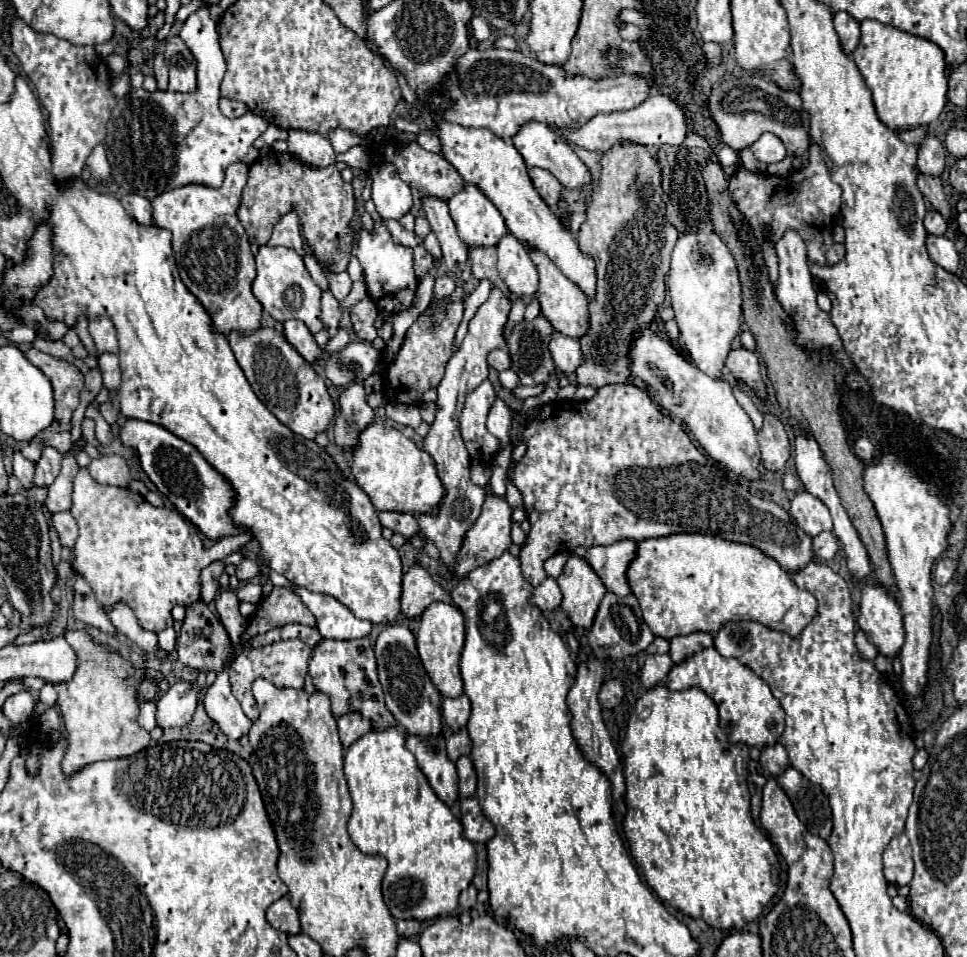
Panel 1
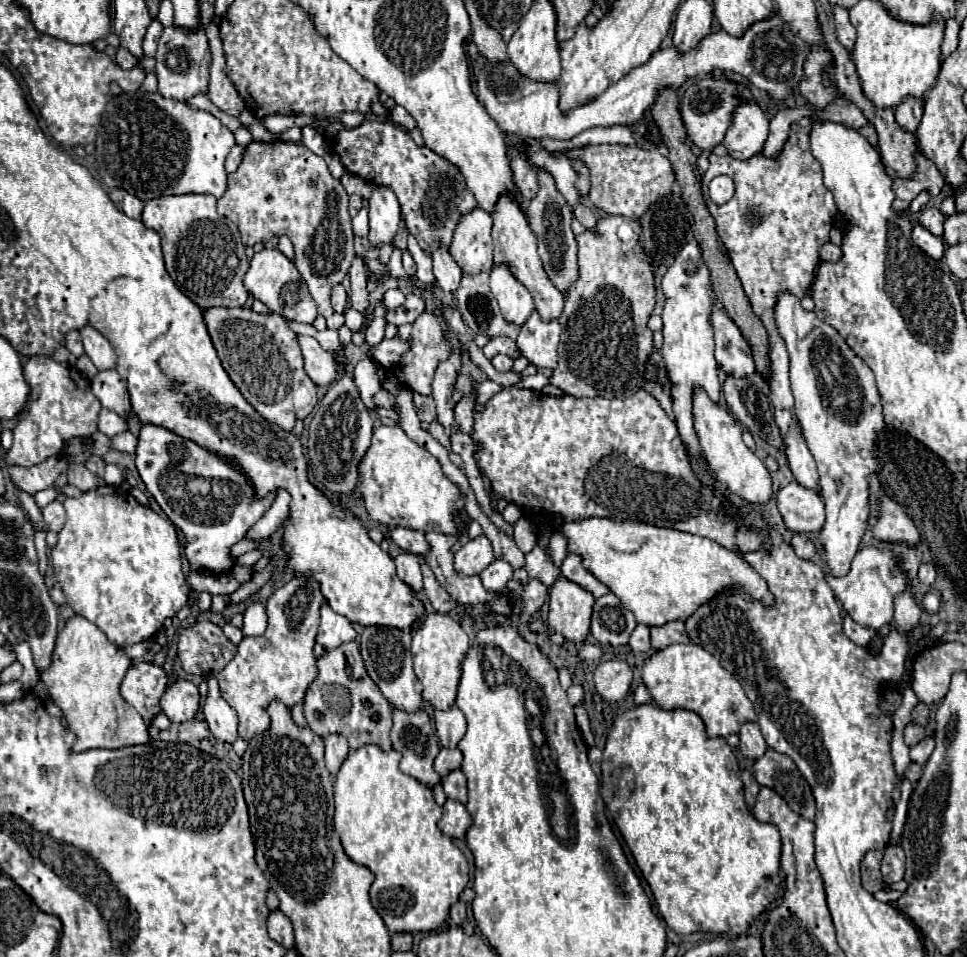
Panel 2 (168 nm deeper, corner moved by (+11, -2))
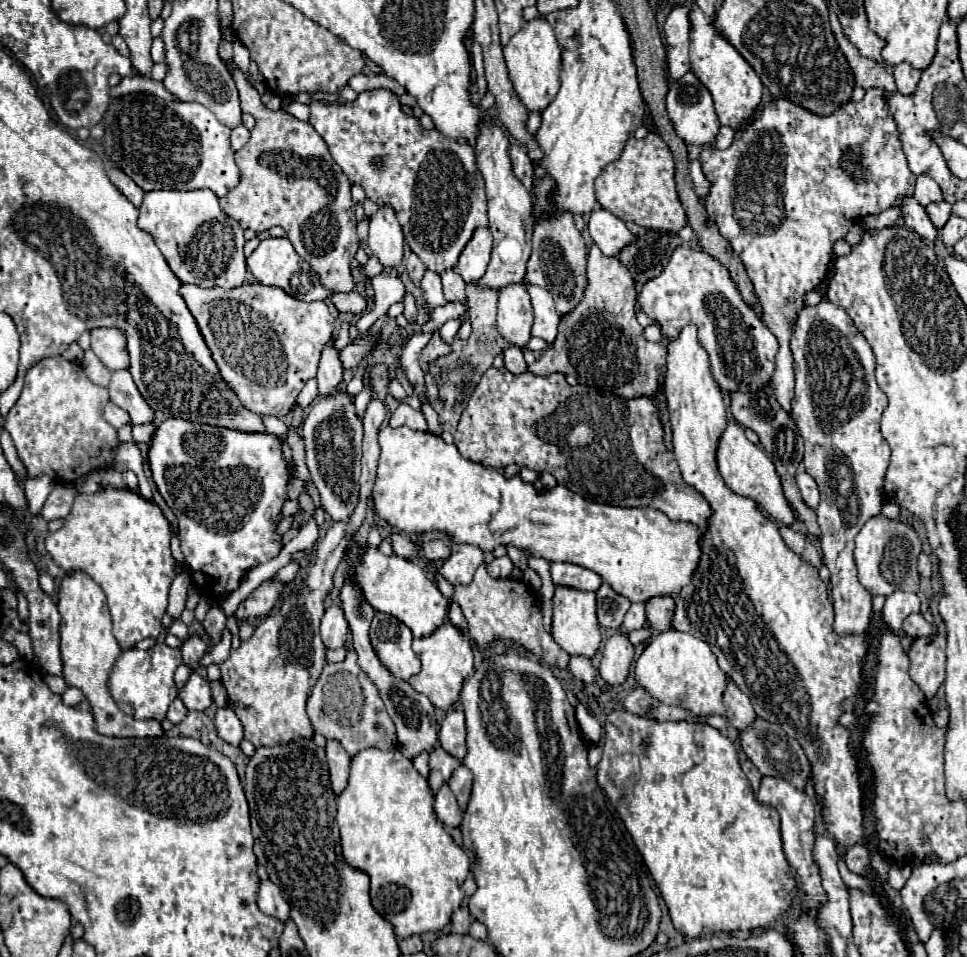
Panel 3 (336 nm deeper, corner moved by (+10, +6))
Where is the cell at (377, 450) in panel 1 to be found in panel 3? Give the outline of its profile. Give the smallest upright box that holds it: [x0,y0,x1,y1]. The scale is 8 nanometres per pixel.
[373,426,699,602]

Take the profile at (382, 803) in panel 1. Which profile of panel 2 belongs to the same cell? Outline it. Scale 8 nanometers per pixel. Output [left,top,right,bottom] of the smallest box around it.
[334,744,468,934]

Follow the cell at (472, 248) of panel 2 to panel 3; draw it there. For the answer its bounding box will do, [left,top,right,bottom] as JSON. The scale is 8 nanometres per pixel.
[457,228,491,282]

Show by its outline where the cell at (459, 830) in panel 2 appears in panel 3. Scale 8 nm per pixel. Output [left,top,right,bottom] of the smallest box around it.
[435,784,463,826]

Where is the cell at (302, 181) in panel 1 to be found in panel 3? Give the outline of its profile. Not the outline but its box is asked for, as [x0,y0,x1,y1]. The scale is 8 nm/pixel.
[221,68,359,292]

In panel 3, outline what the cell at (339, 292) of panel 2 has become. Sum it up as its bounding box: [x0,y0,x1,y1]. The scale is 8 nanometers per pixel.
[331,292,367,314]

